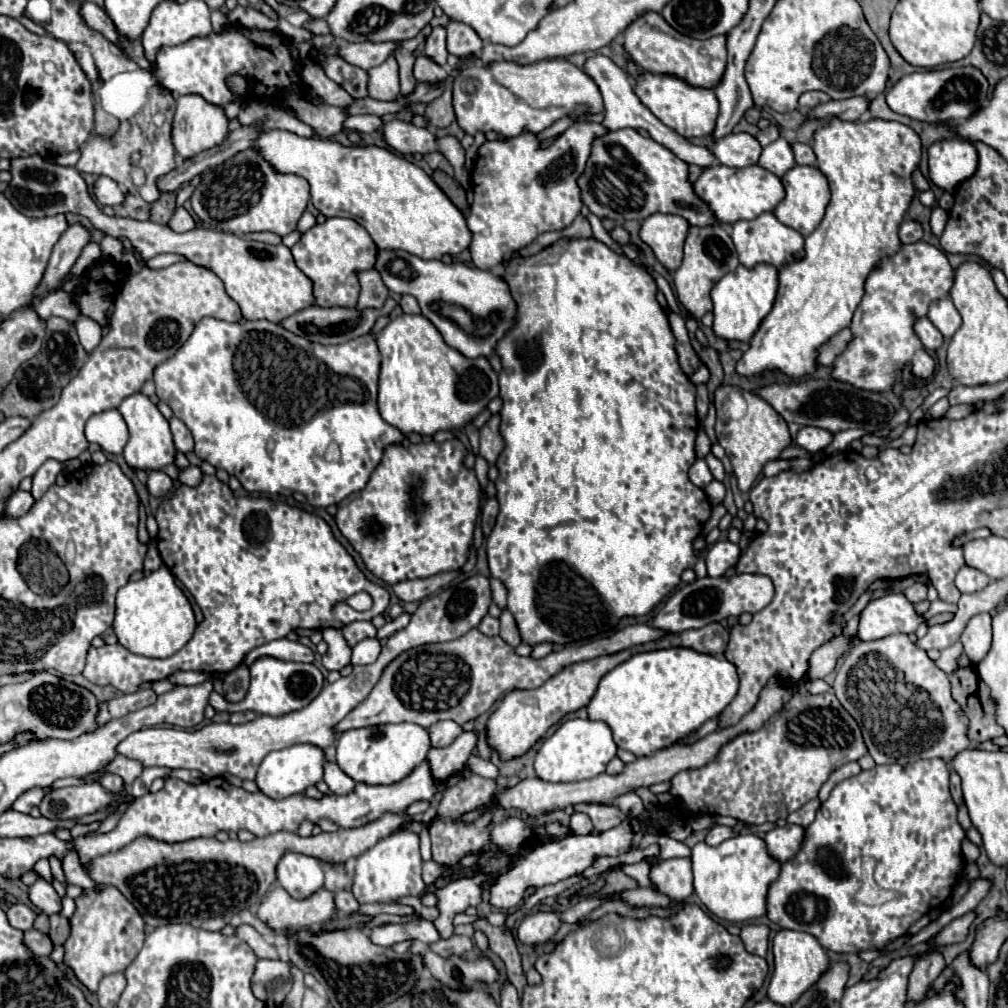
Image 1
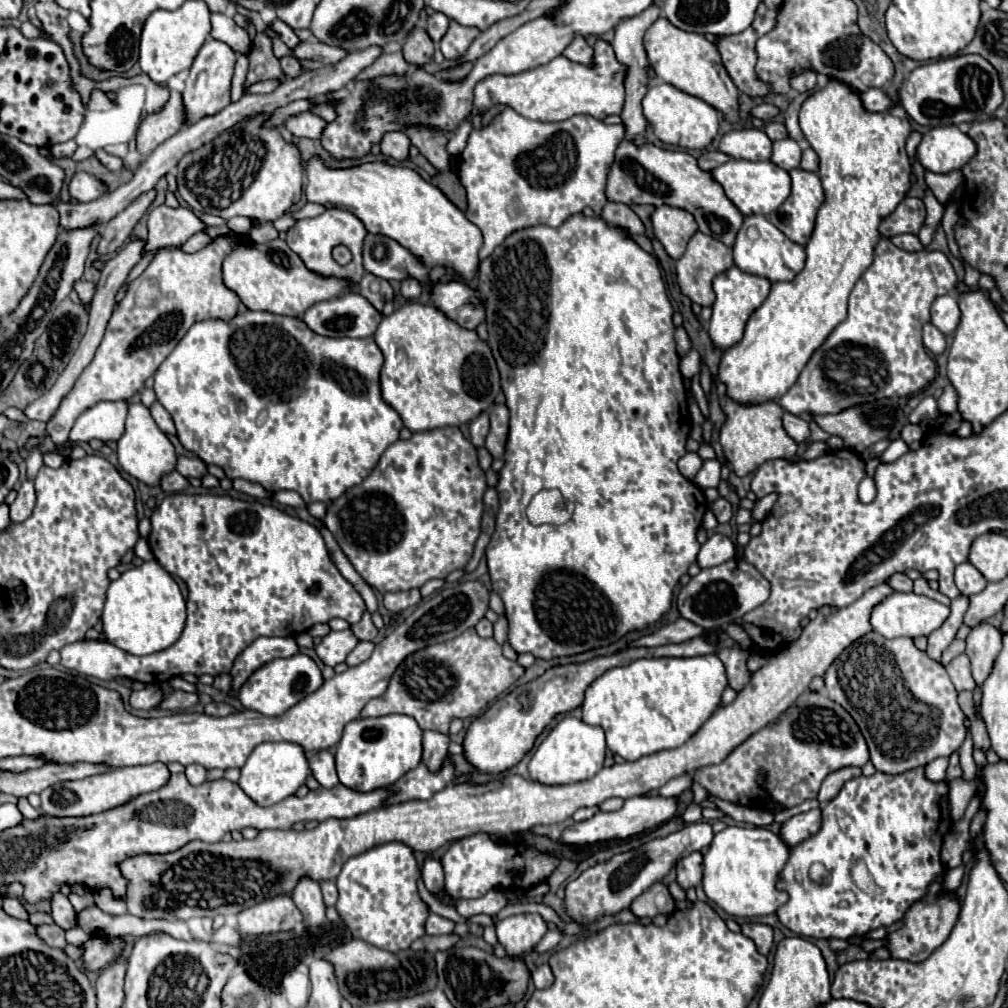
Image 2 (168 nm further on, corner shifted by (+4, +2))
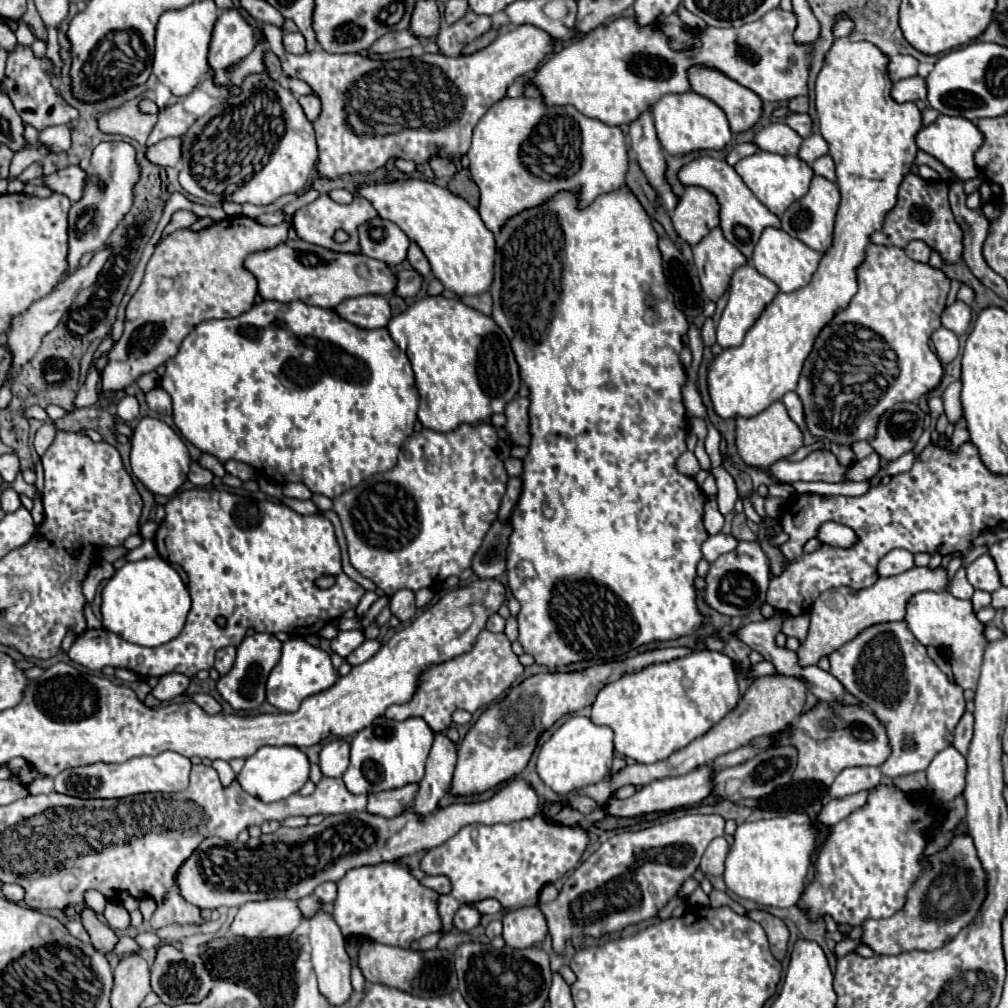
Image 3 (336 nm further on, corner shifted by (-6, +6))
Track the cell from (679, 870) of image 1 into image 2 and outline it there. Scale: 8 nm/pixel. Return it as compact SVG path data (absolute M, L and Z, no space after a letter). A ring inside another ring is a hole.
M693 852L677 862L677 884L683 890L695 888L701 882L701 852Z

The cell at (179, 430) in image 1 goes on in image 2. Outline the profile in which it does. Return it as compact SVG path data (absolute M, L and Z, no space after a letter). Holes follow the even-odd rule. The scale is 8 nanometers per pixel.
M155 402L151 408L151 416L153 416L153 420L157 422L157 426L165 432L165 434L169 434L169 436L175 436L177 434L177 430L175 430L175 424L173 424L173 418L171 418L171 414L159 404L159 402Z

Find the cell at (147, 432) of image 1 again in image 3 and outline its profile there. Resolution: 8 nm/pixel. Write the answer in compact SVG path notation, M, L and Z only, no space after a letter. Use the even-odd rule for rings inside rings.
M149 416L141 418L131 438L131 470L151 494L159 494L159 496L175 494L181 488L181 484L187 480L189 464L191 458L187 446L175 434L175 430L171 430L165 422L157 418L149 418Z

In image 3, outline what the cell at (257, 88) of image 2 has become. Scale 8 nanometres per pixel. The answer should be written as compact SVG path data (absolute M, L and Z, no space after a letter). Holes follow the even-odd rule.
M264 23L263 33L271 46L271 52L281 60L283 72L287 76L297 76L305 80L313 92L321 98L321 114L317 118L317 176L319 178L339 178L345 174L371 174L381 168L389 158L405 158L415 164L425 164L433 154L445 156L459 162L471 146L471 132L479 118L501 98L505 98L507 88L515 78L525 76L535 70L535 66L551 52L551 36L535 26L517 26L513 30L497 36L487 48L473 54L443 56L443 54L423 54L397 60L377 60L363 54L327 54L325 50L315 50L315 54L287 54L279 44L281 30L277 26ZM455 88L463 100L455 100Z

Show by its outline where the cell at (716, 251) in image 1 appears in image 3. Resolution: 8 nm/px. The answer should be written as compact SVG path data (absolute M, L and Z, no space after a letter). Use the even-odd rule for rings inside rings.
M715 228L693 246L693 262L709 300L717 302L729 286L733 272L747 262L743 254L725 240L721 228Z

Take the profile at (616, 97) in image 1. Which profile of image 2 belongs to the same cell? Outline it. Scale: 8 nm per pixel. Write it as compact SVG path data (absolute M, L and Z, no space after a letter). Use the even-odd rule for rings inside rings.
M577 36L569 46L567 50L563 52L565 58L577 62L577 64L583 64L583 66L593 66L593 48L585 42L585 38Z

